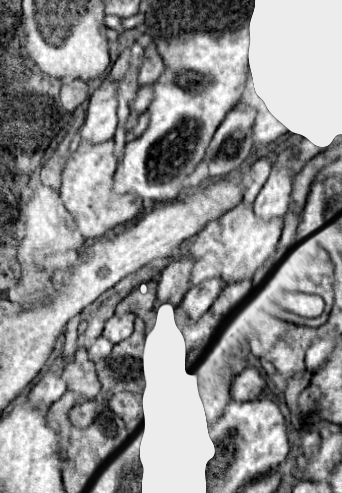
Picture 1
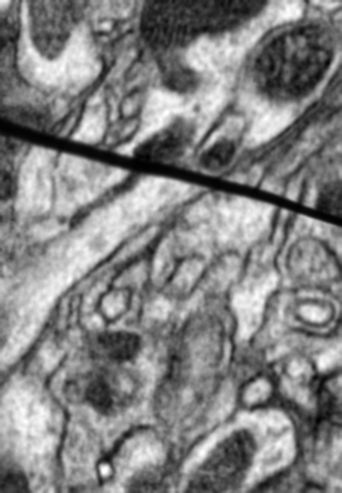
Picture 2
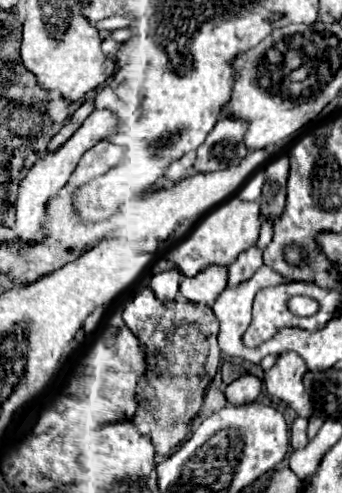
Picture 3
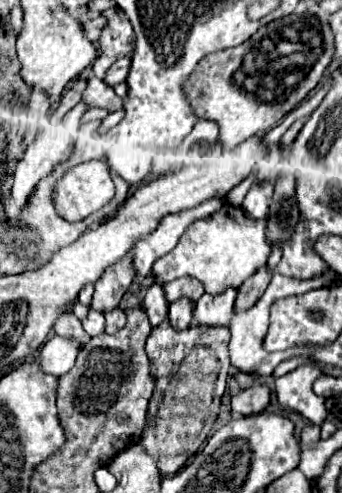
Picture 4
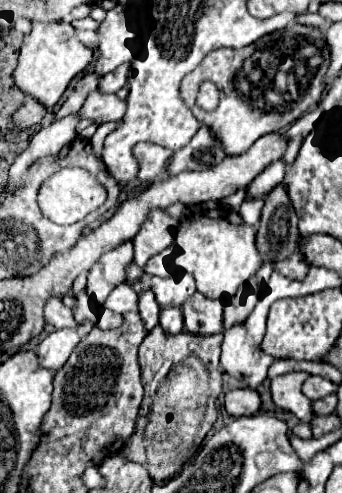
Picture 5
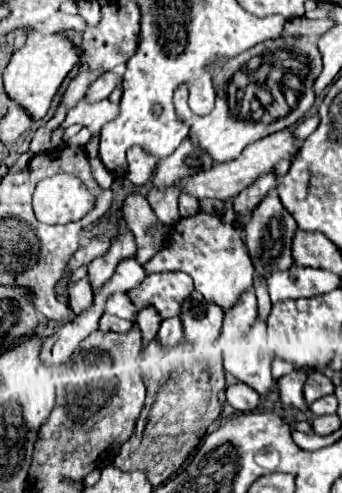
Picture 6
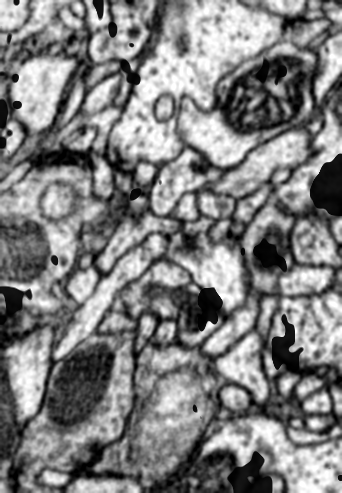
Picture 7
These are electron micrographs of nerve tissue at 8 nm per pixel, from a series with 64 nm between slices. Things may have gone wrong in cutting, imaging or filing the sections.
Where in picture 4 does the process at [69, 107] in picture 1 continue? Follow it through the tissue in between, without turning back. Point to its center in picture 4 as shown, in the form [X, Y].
[37, 106]

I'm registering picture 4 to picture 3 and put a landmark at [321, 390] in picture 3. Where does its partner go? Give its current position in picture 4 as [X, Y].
[333, 398]

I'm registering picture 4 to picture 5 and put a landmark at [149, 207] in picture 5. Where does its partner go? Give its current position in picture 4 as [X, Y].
[155, 206]

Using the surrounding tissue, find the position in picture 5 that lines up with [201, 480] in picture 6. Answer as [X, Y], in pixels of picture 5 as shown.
[202, 486]

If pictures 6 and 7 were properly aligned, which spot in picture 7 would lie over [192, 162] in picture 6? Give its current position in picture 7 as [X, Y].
[196, 164]

